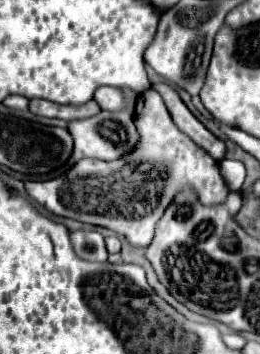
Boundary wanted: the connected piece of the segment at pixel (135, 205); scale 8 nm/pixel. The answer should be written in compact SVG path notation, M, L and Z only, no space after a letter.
M155 89L137 96L135 127L139 143L133 153L117 161L79 161L77 171L65 171L49 181L27 181L27 193L59 217L111 229L135 247L151 243L155 223L181 189L193 189L203 205L225 203L229 189L219 173L219 163L177 129Z

